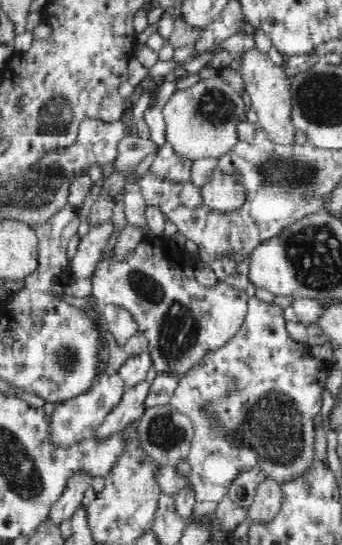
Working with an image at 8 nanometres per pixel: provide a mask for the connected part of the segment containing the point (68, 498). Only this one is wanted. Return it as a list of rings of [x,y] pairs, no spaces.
[[[86,475],[74,476],[70,479],[62,497],[51,506],[47,518],[48,522],[52,522],[54,526],[59,526],[64,521],[72,520],[77,510],[82,507],[82,497],[84,497],[84,492],[89,485],[90,479]]]

